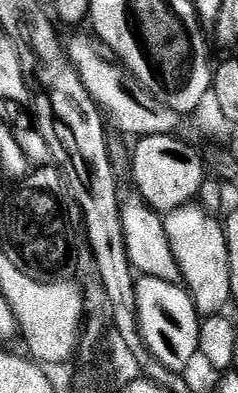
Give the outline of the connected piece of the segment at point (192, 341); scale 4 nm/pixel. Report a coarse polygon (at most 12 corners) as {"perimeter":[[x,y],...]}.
{"perimeter":[[139,276],[138,328],[164,367],[199,356],[200,314],[182,285]]}

